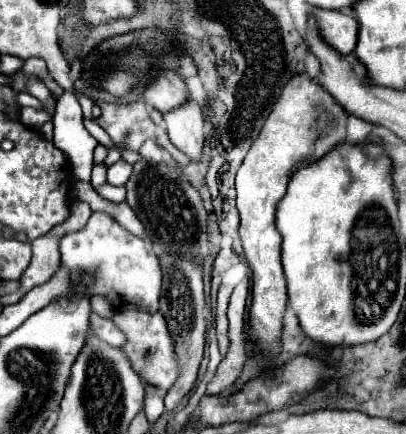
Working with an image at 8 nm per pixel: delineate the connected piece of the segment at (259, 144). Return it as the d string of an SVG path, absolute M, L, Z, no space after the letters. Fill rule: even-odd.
M306 72L292 76L280 90L272 112L268 114L260 136L254 140L246 154L238 174L238 212L240 212L240 238L246 252L246 260L252 268L252 306L250 306L250 330L258 342L262 354L276 356L280 352L280 330L284 324L286 308L286 280L280 264L282 236L276 230L276 206L286 194L290 176L304 164L316 162L336 144L346 138L348 114L336 100L316 84Z

